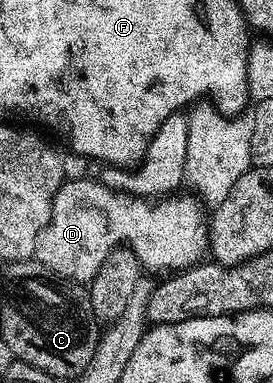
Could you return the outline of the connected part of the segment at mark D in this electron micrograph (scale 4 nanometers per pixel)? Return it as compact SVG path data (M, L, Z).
M75 177L72 181L71 178L64 180L53 199L49 223L45 223L41 235L37 235L34 260L40 261L46 272L62 277L64 281L89 283L97 275L97 271L101 271L101 263L105 263L107 256L120 247L133 250L135 258L146 272L148 269L151 273L167 275L172 271L191 269L200 264L209 253L208 210L198 196L187 191L178 195L163 195L150 201L145 197L135 197L132 193L110 189L99 179L90 181L87 177Z

